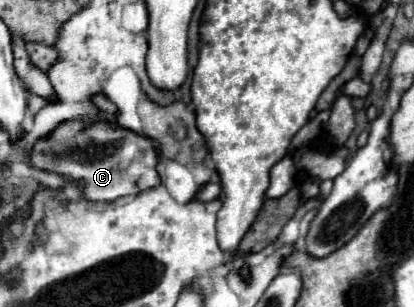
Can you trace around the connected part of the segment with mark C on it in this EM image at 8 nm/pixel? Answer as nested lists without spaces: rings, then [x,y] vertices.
[[[63,122],[61,126],[57,126],[53,130],[53,134],[39,138],[29,154],[29,166],[33,166],[35,170],[45,170],[49,174],[57,174],[63,176],[71,182],[75,182],[83,194],[85,200],[89,202],[99,202],[99,204],[109,204],[115,202],[117,198],[121,198],[123,194],[139,194],[147,188],[155,188],[161,184],[161,176],[157,172],[157,164],[159,164],[159,154],[157,154],[157,146],[153,146],[153,142],[149,142],[149,136],[137,134],[133,130],[121,128],[117,124],[111,122]]]

